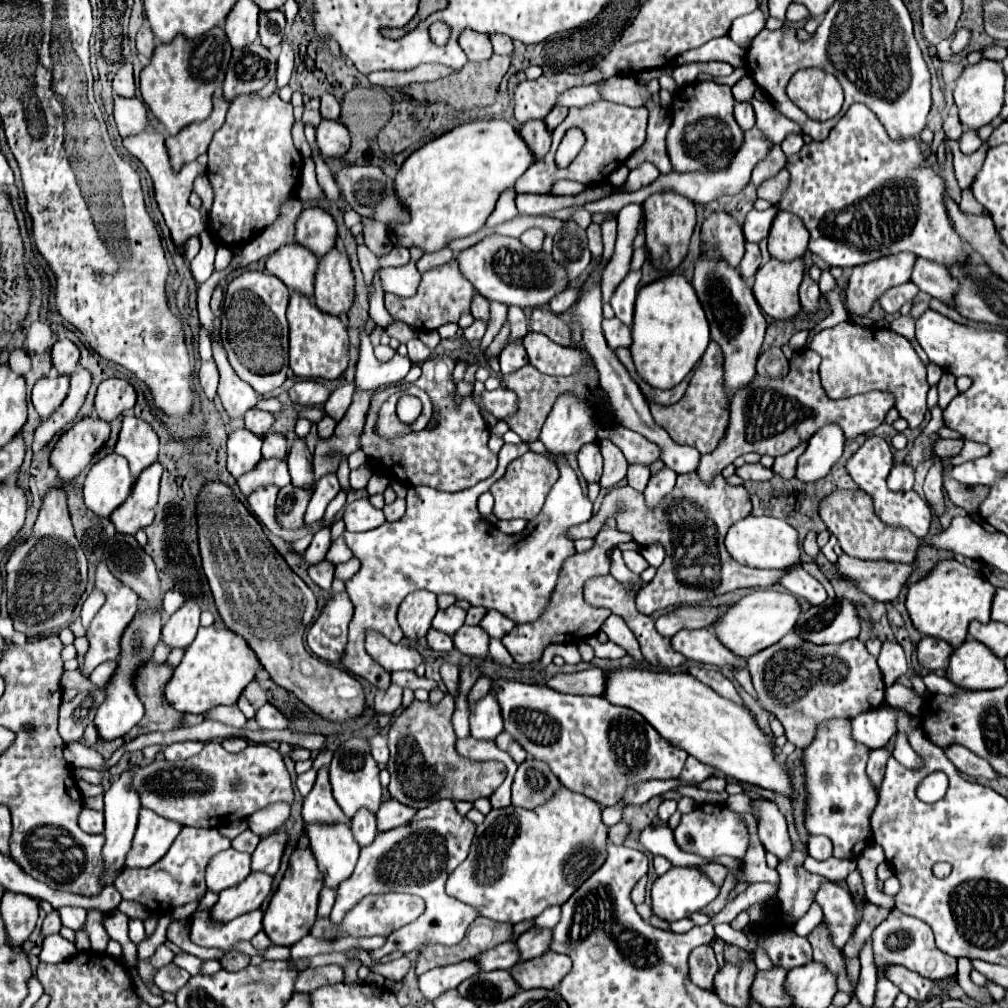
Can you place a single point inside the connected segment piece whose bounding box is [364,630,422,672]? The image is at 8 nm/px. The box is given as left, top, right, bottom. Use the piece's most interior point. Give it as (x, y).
(393, 657)

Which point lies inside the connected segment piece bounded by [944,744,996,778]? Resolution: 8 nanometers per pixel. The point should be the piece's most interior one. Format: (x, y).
(968, 763)

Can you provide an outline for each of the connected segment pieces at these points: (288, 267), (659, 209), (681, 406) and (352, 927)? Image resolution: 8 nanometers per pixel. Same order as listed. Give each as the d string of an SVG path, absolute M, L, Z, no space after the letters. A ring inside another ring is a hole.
M300 244L282 246L266 260L266 272L280 278L292 292L314 298L314 274L318 268L316 256Z
M658 192L644 202L644 222L646 222L646 248L650 252L652 266L656 270L676 270L688 254L690 236L696 226L694 202L676 192Z
M710 340L680 402L672 406L658 406L658 404L650 404L650 406L656 424L660 424L674 442L690 444L700 454L712 452L718 446L728 424L728 408L726 408L728 396L724 396L724 356L720 356L720 348L716 348L716 342Z
M388 892L388 894L372 894L366 896L364 900L360 900L360 904L356 904L352 910L348 910L348 916L344 916L344 920L340 924L332 924L330 918L320 918L316 920L316 924L312 926L312 936L320 938L320 940L338 940L344 936L358 936L358 938L366 938L366 936L376 936L376 934L384 934L390 936L394 930L398 930L400 926L416 920L420 914L424 912L424 900L420 900L418 896L412 894L398 894L398 892Z

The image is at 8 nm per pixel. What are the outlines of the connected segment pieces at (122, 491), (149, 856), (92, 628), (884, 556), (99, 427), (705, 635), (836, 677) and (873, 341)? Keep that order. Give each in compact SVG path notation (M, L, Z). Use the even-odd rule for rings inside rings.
M108 454L88 472L84 482L84 502L94 514L108 518L128 498L132 484L128 460L118 454Z
M140 810L138 830L132 842L132 850L128 852L126 866L128 868L148 868L156 864L172 846L176 836L180 834L182 826L156 816L152 810Z
M100 562L98 568L96 568L96 588L100 588L106 594L106 602L98 610L98 614L94 616L94 620L90 622L90 626L86 630L86 638L90 640L90 650L84 656L84 666L82 666L82 676L84 678L90 678L92 670L98 664L102 664L106 660L118 660L118 656L120 656L120 636L124 634L124 628L128 628L128 624L132 622L132 618L136 614L136 606L138 606L136 592L132 592L132 588L128 588L120 580L116 580L110 574L110 570L106 568L104 562Z
M836 490L828 494L820 502L820 518L830 530L830 534L838 538L840 548L848 556L862 558L862 560L892 560L900 564L914 562L918 538L912 536L912 532L906 528L884 524L874 512L872 496L868 496L864 490Z
M84 418L66 430L50 454L50 464L56 468L58 478L62 482L76 480L76 474L92 462L108 436L110 424L100 418Z
M680 630L676 636L672 636L672 646L686 658L702 664L712 664L718 668L726 666L730 670L746 668L746 660L732 656L732 652L718 644L716 636L712 636L708 630Z
M796 632L772 644L764 652L748 658L758 702L764 710L774 714L784 730L788 742L796 748L810 744L816 728L828 718L854 718L862 712L880 708L884 702L884 682L876 658L868 654L866 646L854 638L842 644L808 644Z
M842 322L834 328L814 334L810 348L820 354L820 378L830 398L848 398L870 390L892 392L896 396L896 410L910 428L918 428L924 420L926 394L930 390L926 382L926 366L918 358L912 344L886 328L860 328L852 322Z

